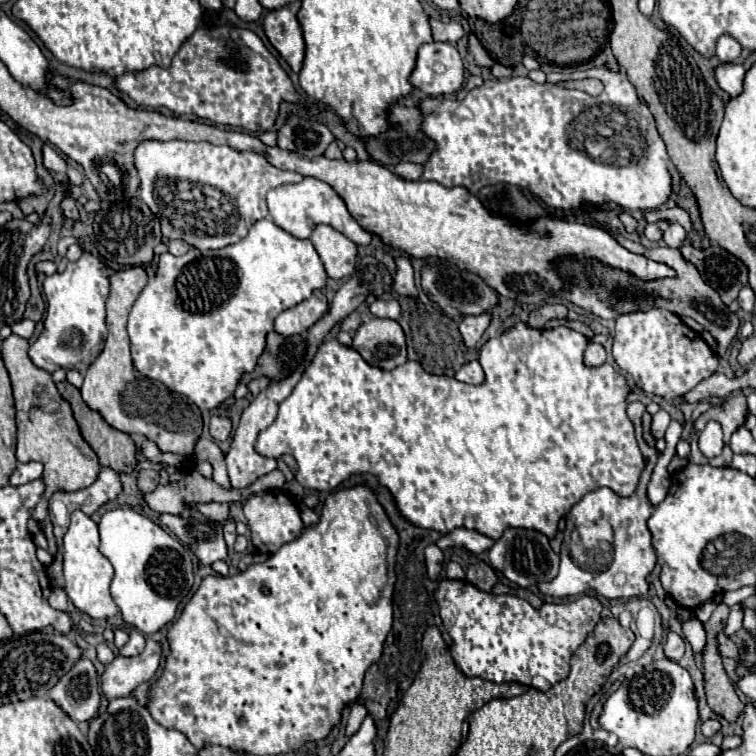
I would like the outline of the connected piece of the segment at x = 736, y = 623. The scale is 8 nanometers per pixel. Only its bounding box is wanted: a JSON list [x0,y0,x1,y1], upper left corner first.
[725,604,745,636]

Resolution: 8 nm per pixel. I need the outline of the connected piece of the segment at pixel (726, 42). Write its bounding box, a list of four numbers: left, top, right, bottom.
[717,36,741,62]

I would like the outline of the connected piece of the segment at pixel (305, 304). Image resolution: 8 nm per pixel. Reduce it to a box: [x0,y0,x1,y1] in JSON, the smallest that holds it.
[275,292,329,336]

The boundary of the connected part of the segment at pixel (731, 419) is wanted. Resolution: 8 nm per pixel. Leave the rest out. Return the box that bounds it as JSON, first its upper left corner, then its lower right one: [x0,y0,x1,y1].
[689,392,747,466]

